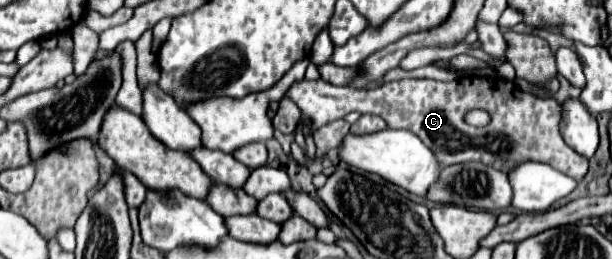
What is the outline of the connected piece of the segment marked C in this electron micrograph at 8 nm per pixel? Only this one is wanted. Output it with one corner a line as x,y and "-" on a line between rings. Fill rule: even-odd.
301,79
295,81
289,91
285,93
287,99
297,103
297,107
303,111
303,117
309,117
313,121
313,129
331,123
335,119
345,117
351,111
359,113
369,113
369,115
379,115
387,121
389,129
407,129
415,133
435,155
439,165
453,165
453,163
465,163
465,161
481,161
485,165
493,165
495,169
509,173
517,165
525,161
541,161
549,163
561,173
573,177
575,181
581,181
587,173
587,157
579,155
573,151
561,137
559,133
559,121
561,121
561,105
553,101
551,97
535,97
527,95
525,97
513,97
515,93
515,83
513,87
493,87
491,81
483,79
473,79
473,81
435,81
435,79
401,79
393,83
385,83
383,87
377,89
351,89
351,87
335,87
331,83
325,83
323,79
309,81
-
471,109
485,109
491,115
491,123
483,129
471,127
465,123
465,113

